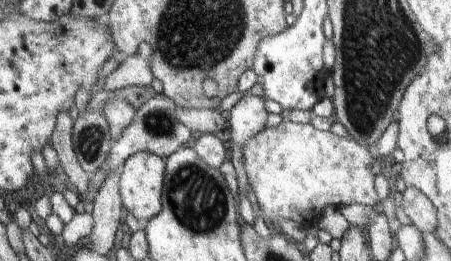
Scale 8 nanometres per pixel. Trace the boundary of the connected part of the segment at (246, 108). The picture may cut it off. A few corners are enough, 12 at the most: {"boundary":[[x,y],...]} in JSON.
{"boundary":[[245,94],[226,113],[238,194],[251,199],[243,148],[267,123],[265,98]]}

